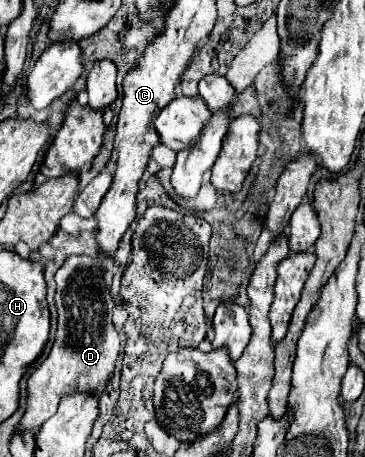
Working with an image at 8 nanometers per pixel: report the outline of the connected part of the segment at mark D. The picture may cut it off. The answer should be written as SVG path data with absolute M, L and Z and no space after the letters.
M68 256L60 270L54 276L58 290L56 290L56 308L58 308L58 330L56 330L56 340L46 356L46 360L30 374L28 378L28 396L26 396L26 414L20 420L22 430L36 430L46 422L52 414L56 414L58 400L66 394L72 394L74 390L88 390L90 394L100 396L102 384L110 380L114 374L114 362L120 352L120 338L118 332L112 326L112 310L114 310L114 300L110 296L110 286L104 280L104 272L98 268L96 260L90 256Z

